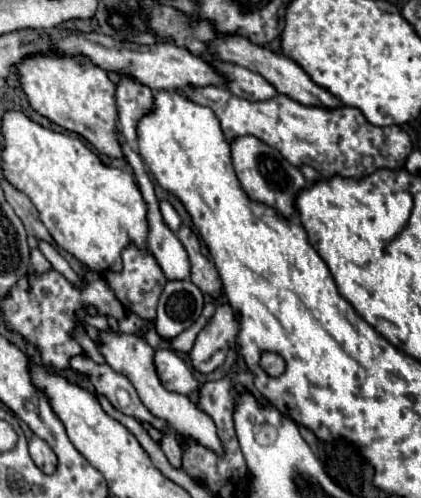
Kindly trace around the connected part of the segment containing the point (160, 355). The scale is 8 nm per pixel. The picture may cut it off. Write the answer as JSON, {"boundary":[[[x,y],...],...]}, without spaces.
{"boundary":[[[157,349],[155,351],[155,369],[159,375],[159,381],[167,391],[189,395],[197,389],[197,381],[193,379],[191,367],[177,357],[173,349]]]}

